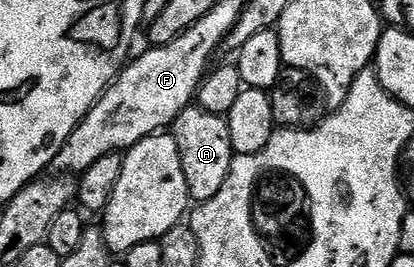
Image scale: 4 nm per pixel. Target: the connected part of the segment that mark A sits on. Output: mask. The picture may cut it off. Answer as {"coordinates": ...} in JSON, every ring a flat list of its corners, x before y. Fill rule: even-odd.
{"coordinates":[[189,107,181,111,181,115,177,115,173,136,177,143,177,151,181,151,181,171,185,171,188,198,195,203,213,199,213,195,217,195,217,191,225,187,231,161,237,155,233,139,229,135,226,116,198,107]]}

